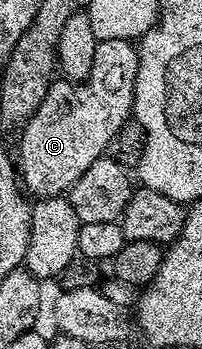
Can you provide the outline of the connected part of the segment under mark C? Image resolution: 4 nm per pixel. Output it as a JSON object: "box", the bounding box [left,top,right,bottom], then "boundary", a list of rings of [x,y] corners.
{"box":[16,39,138,198],"boundary":[[[104,39],[98,43],[96,47],[96,59],[92,59],[92,71],[84,80],[77,83],[65,79],[55,79],[50,82],[48,91],[44,95],[44,103],[40,103],[40,107],[36,107],[36,111],[26,120],[24,128],[21,130],[22,142],[18,145],[18,153],[16,149],[16,168],[21,184],[24,186],[27,194],[33,195],[35,198],[44,197],[60,197],[63,196],[72,187],[72,183],[76,183],[76,179],[80,179],[80,175],[84,175],[84,171],[88,171],[88,167],[92,167],[92,163],[96,163],[96,159],[100,159],[113,146],[114,136],[120,131],[120,127],[124,127],[124,123],[131,120],[134,112],[134,88],[136,87],[136,71],[138,70],[138,50],[133,40],[125,41],[124,39]]]}

